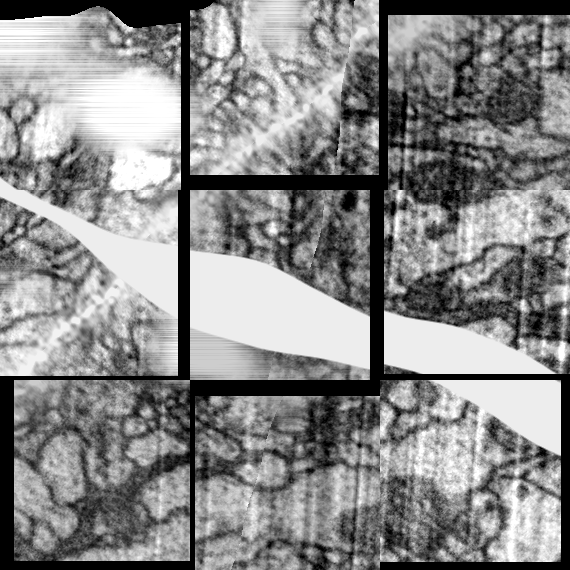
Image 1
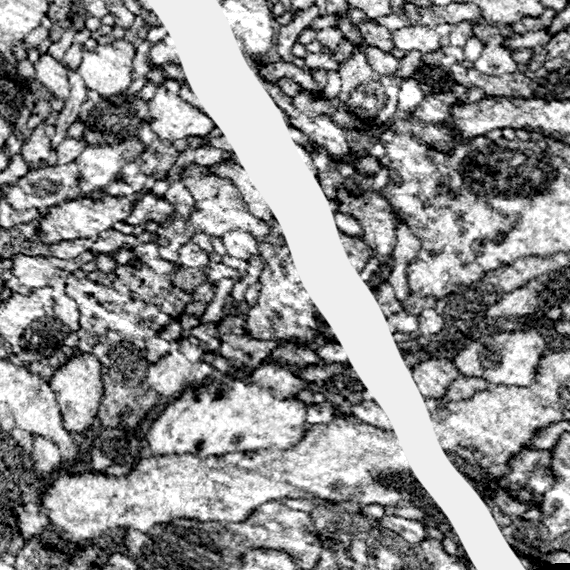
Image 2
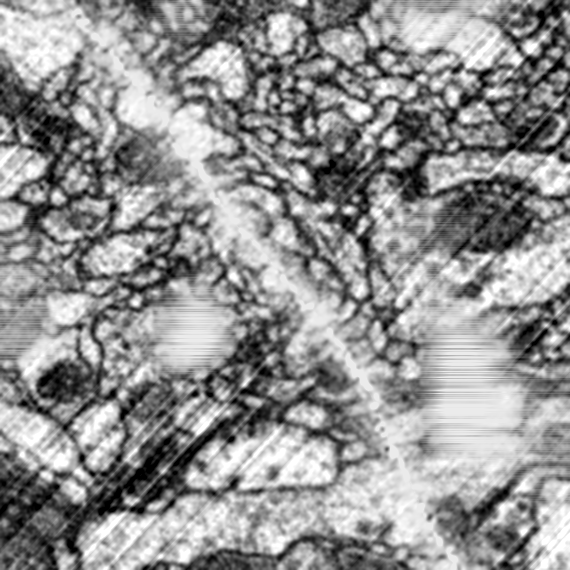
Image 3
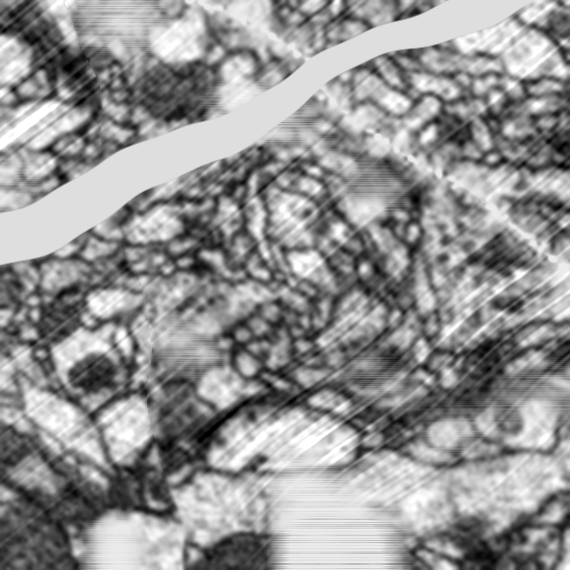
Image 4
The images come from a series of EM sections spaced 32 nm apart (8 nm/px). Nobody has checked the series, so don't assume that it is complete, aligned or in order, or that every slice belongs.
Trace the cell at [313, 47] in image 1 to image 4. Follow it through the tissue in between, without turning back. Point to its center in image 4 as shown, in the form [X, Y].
[377, 8]

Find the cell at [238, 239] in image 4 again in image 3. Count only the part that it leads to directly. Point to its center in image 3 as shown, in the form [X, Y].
[209, 272]

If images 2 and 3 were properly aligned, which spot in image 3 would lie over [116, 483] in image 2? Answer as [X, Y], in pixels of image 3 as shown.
[150, 519]

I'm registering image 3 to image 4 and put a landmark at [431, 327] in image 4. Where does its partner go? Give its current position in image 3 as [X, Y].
[388, 316]

